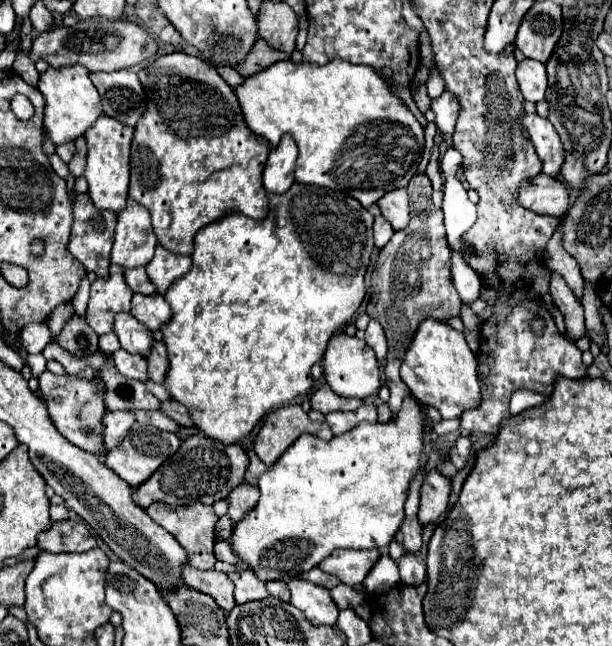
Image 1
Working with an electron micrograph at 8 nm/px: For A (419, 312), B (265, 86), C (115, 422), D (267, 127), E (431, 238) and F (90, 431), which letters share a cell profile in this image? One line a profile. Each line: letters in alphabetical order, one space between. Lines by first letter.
A E
B D
C
F

